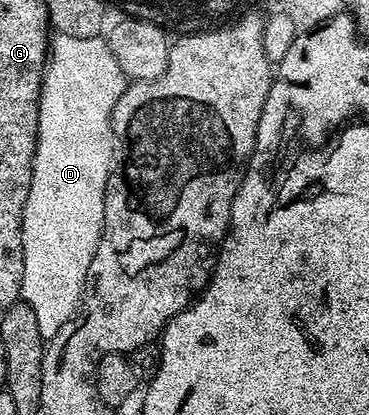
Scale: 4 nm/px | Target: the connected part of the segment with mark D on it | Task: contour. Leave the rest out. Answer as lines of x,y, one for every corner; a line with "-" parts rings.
53,32
48,47
48,59
44,66
44,81
40,85
40,134
36,137
36,159
32,162
32,182
30,191
26,195
26,207
22,215
22,251
24,262
22,263
22,283
20,295
28,304
30,311
38,319
38,331
46,339
58,335
58,331
76,313
80,305
80,298
84,296
84,282
88,280
88,268
90,259
94,259
94,251
100,242
100,233
104,229
104,188
108,182
108,175
118,156
116,137
112,133
112,109
116,101
123,95
126,88
126,78
122,67
118,67
118,59
110,51
107,40
103,36
90,39
74,39
74,35
62,35

